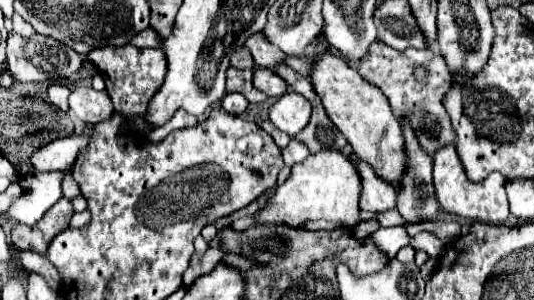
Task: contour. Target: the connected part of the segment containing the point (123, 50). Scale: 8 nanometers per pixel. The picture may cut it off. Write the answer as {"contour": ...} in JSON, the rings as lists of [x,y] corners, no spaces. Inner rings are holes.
{"contour":[[[133,45],[101,47],[93,49],[87,57],[101,71],[113,107],[123,117],[143,115],[145,107],[149,105],[149,99],[157,93],[157,87],[161,87],[165,79],[165,51],[161,51],[161,47],[157,49],[137,49]]]}

